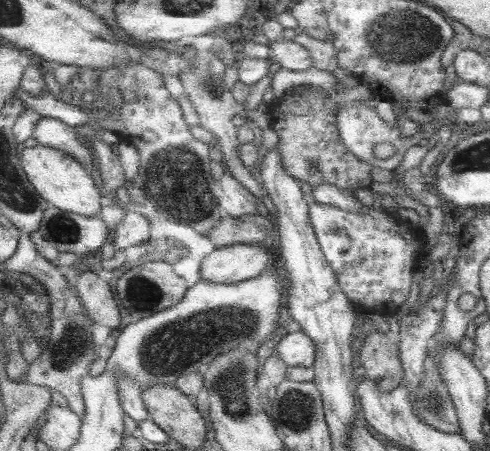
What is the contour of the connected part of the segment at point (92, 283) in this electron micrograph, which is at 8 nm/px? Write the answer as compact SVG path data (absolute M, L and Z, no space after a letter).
M85 268L85 274L75 278L73 282L83 306L87 308L91 322L95 326L107 326L115 330L121 324L121 310L117 310L121 304L119 304L119 298L113 296L113 290L109 284L111 282L97 276L95 270L89 272L87 268Z

